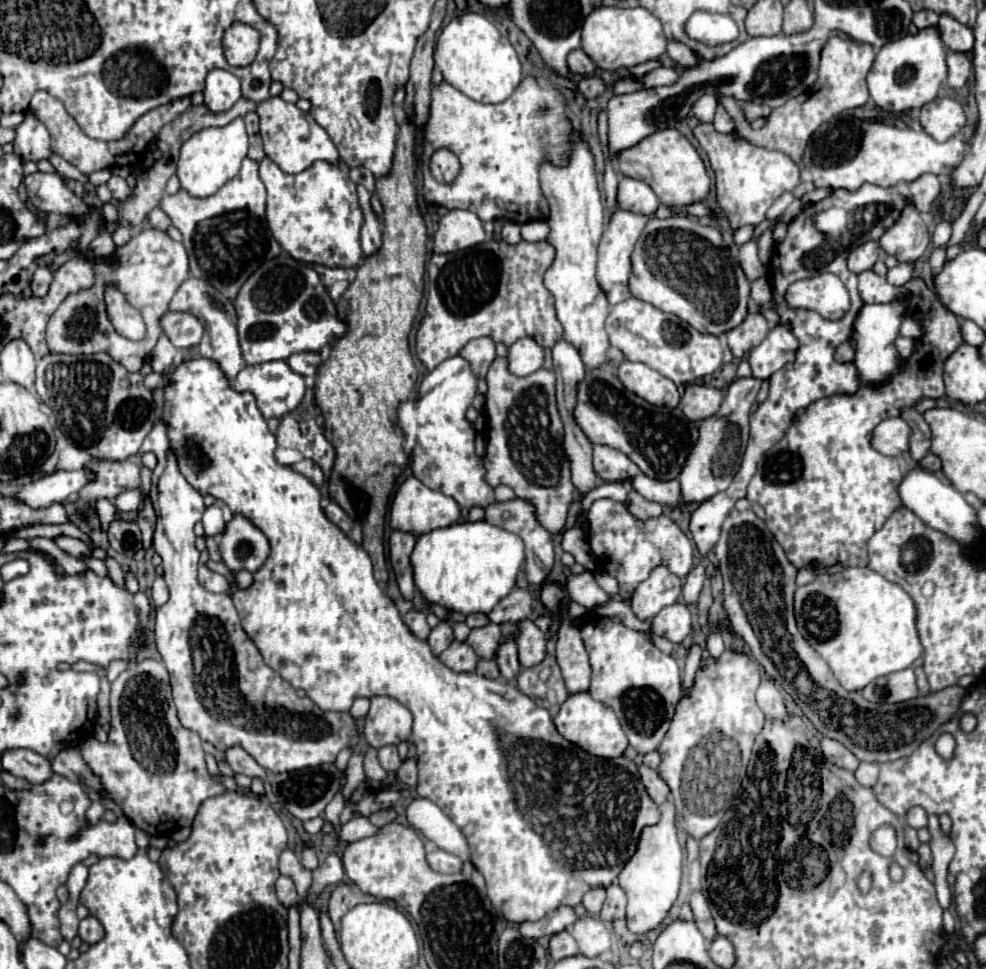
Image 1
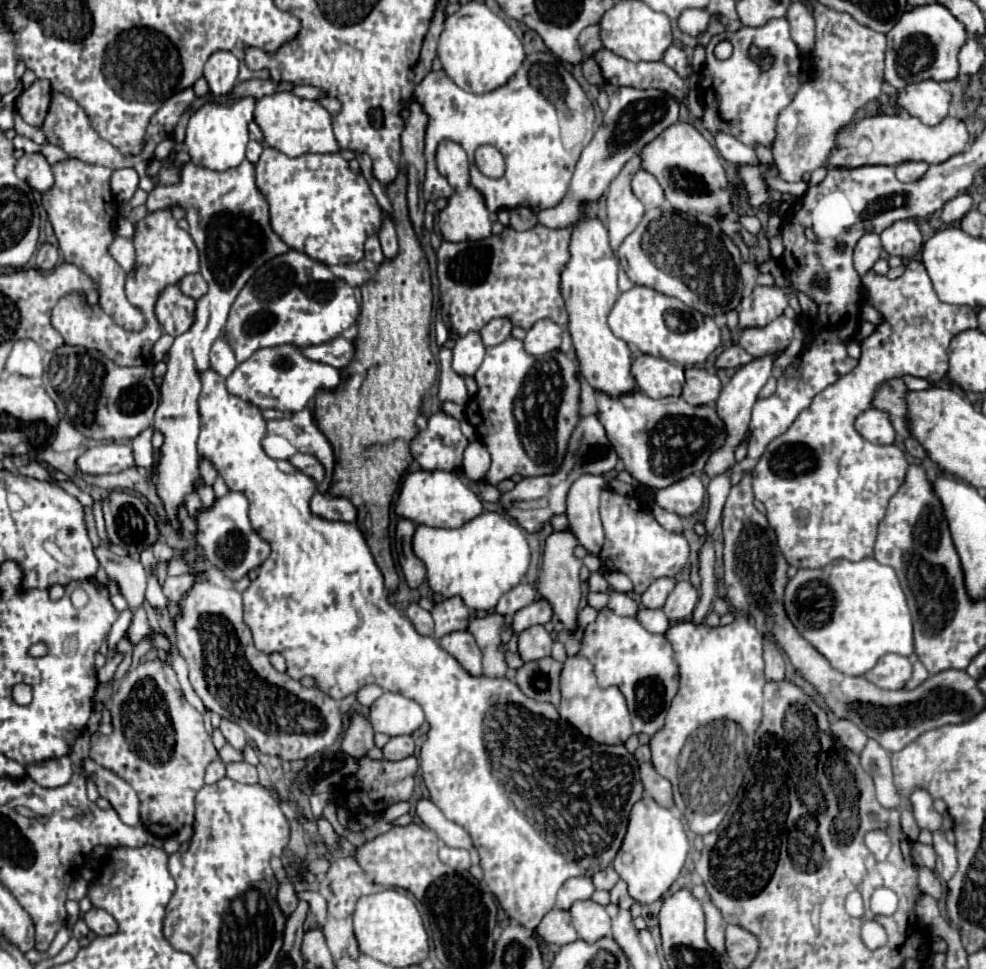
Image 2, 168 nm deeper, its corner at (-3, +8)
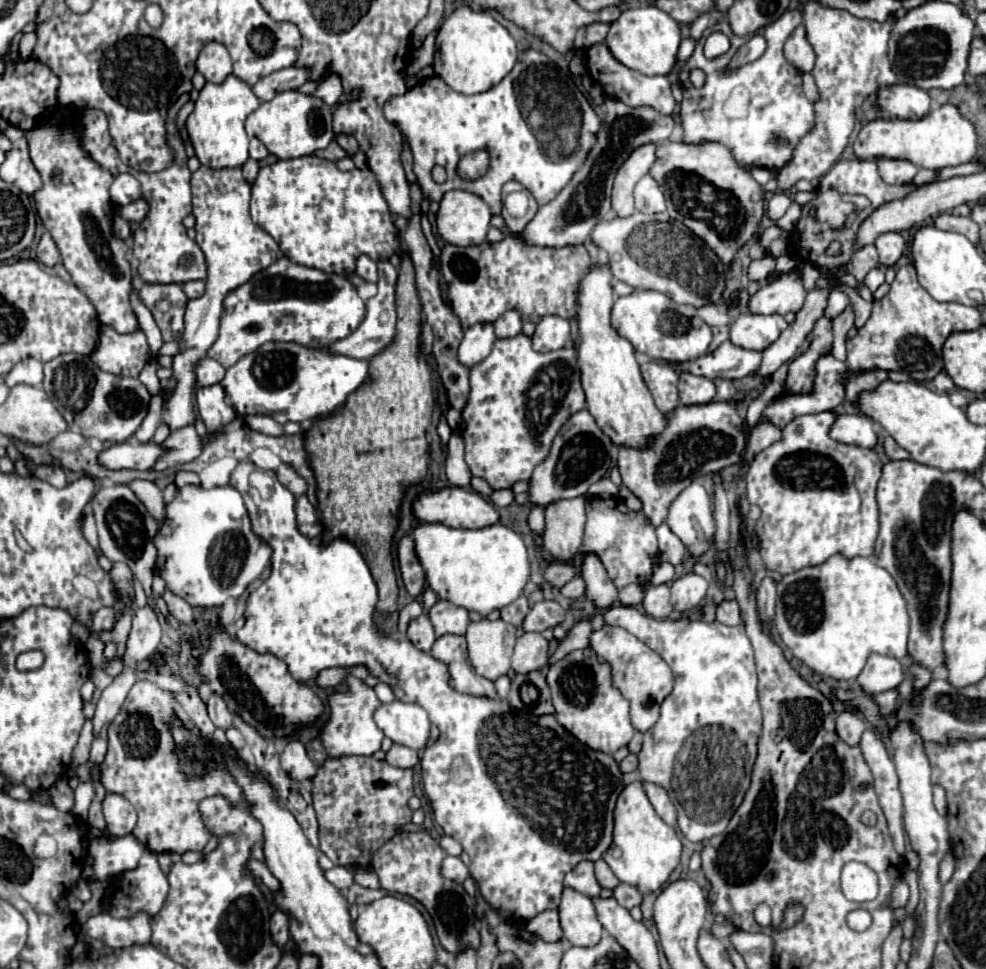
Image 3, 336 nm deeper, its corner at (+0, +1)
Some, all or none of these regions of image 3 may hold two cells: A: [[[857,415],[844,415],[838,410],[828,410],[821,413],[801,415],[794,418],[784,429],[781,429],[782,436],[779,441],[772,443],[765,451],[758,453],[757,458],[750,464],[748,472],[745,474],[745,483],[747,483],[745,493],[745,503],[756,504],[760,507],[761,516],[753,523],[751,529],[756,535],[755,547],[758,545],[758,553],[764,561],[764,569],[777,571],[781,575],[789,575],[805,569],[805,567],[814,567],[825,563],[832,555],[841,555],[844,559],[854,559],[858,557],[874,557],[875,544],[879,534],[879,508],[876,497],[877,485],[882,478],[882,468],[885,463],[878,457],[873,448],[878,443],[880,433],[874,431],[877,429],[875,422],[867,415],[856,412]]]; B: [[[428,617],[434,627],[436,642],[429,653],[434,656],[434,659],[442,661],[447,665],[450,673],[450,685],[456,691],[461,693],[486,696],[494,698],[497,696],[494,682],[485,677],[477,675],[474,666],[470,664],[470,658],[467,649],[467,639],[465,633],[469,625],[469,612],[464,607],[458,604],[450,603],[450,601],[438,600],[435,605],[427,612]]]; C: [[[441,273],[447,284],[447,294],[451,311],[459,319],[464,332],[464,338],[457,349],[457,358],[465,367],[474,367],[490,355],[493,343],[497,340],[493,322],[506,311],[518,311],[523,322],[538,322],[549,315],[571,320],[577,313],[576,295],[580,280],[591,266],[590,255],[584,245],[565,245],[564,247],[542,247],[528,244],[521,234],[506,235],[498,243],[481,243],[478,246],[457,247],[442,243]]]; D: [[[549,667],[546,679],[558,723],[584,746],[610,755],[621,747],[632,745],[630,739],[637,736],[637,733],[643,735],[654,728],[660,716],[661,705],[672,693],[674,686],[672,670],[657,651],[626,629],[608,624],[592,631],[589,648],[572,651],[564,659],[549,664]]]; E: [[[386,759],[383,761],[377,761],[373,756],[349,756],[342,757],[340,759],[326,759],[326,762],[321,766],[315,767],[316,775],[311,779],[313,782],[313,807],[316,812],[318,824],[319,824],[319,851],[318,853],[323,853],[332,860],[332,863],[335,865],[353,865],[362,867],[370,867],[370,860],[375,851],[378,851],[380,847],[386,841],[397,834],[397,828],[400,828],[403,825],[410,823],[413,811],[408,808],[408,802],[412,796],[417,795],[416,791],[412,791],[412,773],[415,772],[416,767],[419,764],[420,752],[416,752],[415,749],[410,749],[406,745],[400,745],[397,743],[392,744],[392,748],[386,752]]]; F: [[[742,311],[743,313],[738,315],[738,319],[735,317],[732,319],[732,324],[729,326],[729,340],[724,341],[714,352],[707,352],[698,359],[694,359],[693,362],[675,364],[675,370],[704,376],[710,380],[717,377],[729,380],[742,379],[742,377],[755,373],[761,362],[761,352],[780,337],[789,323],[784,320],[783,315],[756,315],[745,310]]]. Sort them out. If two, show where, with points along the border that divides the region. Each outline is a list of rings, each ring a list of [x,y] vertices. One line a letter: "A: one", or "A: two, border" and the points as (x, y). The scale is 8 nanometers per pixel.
A: two, border (840, 412), (833, 421), (829, 434), (841, 442), (872, 449)
B: two, border (464, 636), (462, 634), (446, 633), (437, 638)
C: two, border (492, 323), (478, 322), (465, 330)
D: two, border (588, 648), (600, 662), (608, 665), (611, 684), (629, 703), (630, 722), (636, 733)
E: two, border (385, 761), (399, 768), (412, 767), (414, 769)
F: two, border (728, 340), (734, 345), (760, 352)

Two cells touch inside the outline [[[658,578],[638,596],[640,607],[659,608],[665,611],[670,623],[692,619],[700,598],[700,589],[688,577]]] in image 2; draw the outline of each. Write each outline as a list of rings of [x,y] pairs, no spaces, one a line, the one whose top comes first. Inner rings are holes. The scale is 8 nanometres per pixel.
[[[664,577],[655,580],[642,595],[638,596],[640,607],[663,609],[663,605],[666,604],[669,593],[673,591],[676,581],[677,578],[674,577]]]
[[[688,577],[677,579],[673,591],[669,593],[666,604],[663,605],[665,615],[670,623],[692,619],[694,608],[700,598],[700,589]]]

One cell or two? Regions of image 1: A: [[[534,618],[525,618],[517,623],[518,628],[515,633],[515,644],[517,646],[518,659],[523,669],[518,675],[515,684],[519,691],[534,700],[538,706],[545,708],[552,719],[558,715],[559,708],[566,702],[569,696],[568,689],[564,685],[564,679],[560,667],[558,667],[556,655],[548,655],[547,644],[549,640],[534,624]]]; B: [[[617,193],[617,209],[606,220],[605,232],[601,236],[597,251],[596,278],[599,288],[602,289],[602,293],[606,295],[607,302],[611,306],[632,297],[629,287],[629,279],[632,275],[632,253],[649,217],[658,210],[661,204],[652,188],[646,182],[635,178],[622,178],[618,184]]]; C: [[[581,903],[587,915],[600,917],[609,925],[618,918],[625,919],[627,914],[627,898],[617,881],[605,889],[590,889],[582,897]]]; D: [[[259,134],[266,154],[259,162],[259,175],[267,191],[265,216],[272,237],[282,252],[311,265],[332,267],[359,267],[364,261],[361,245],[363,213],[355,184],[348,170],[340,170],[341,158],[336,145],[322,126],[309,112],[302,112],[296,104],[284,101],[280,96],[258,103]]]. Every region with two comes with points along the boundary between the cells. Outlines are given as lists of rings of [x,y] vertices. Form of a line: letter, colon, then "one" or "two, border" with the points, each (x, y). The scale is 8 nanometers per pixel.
A: two, border (547, 654), (539, 663), (523, 668)
B: two, border (617, 209), (621, 208), (634, 213), (645, 214), (648, 217)
C: two, border (605, 889), (605, 898), (599, 909), (599, 916)
D: two, border (266, 157), (269, 157), (288, 173), (297, 173), (319, 159), (339, 164)

